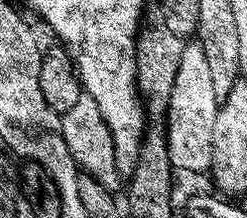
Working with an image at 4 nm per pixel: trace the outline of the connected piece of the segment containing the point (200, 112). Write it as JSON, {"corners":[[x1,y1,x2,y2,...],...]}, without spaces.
{"corners":[[197,41,188,42,181,53,165,116,167,148,172,168,203,172,210,168,213,157,213,121,219,112,220,102,213,93,213,80,209,74,209,60,205,58,205,49,201,49]]}

